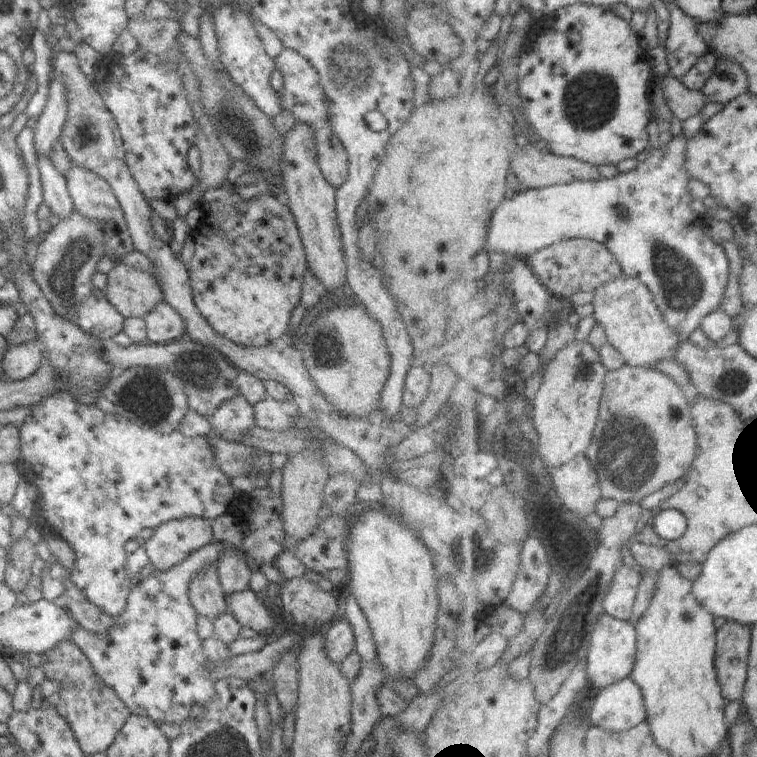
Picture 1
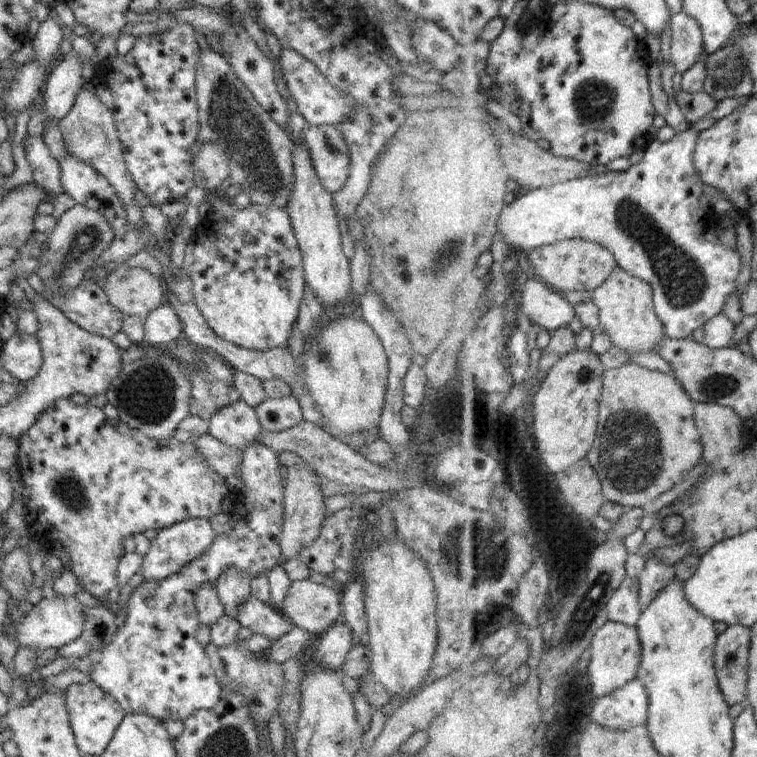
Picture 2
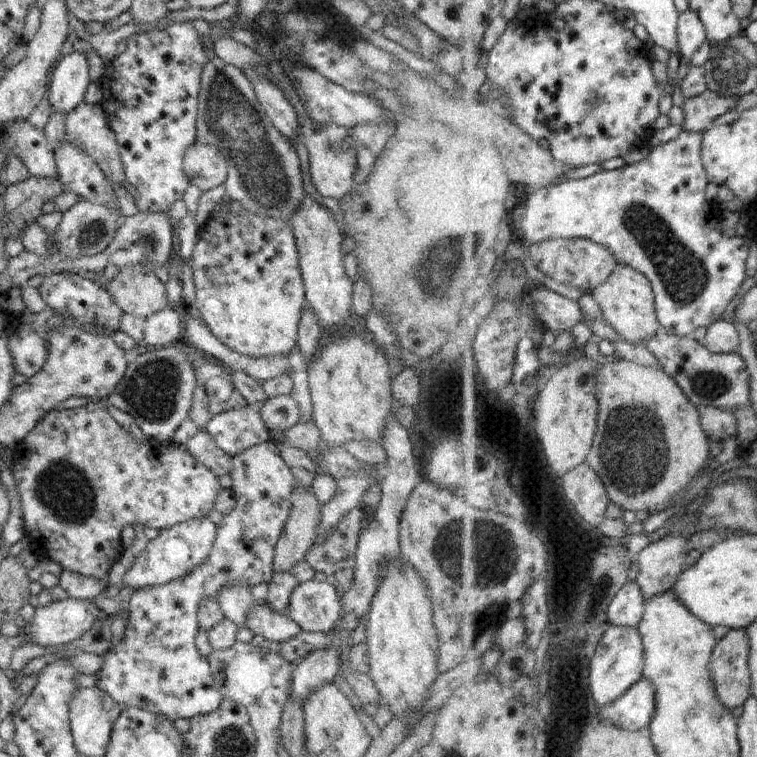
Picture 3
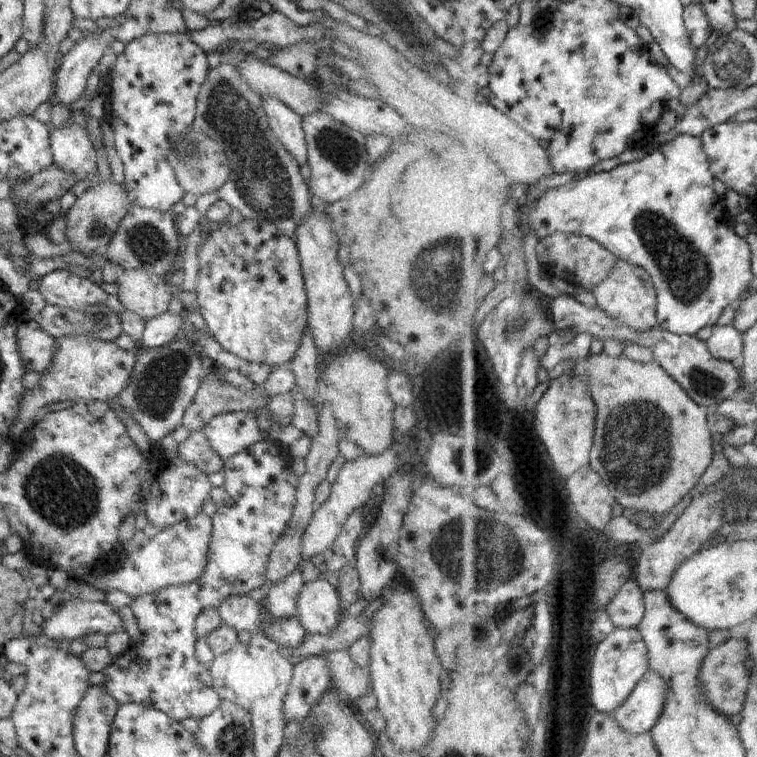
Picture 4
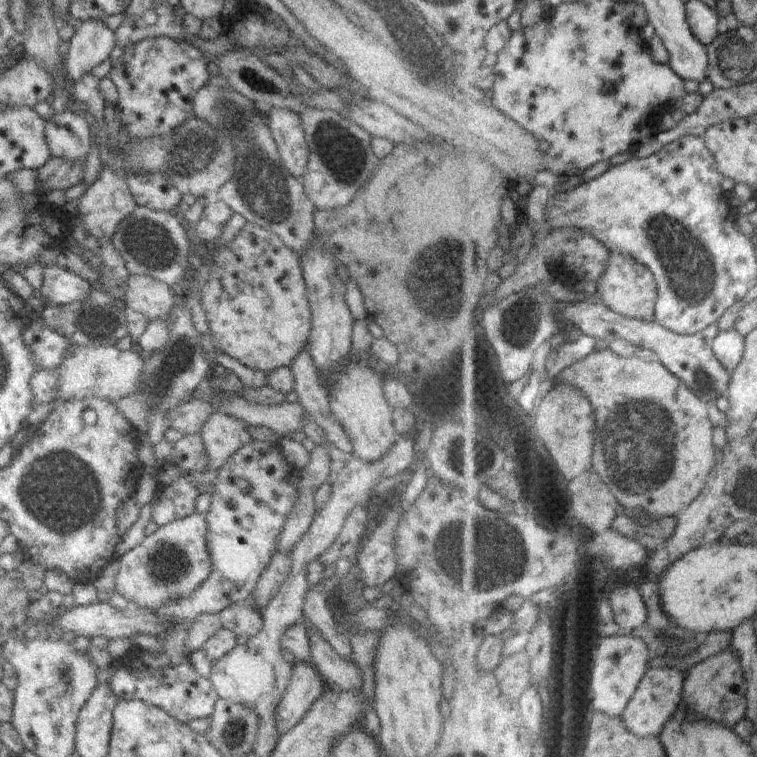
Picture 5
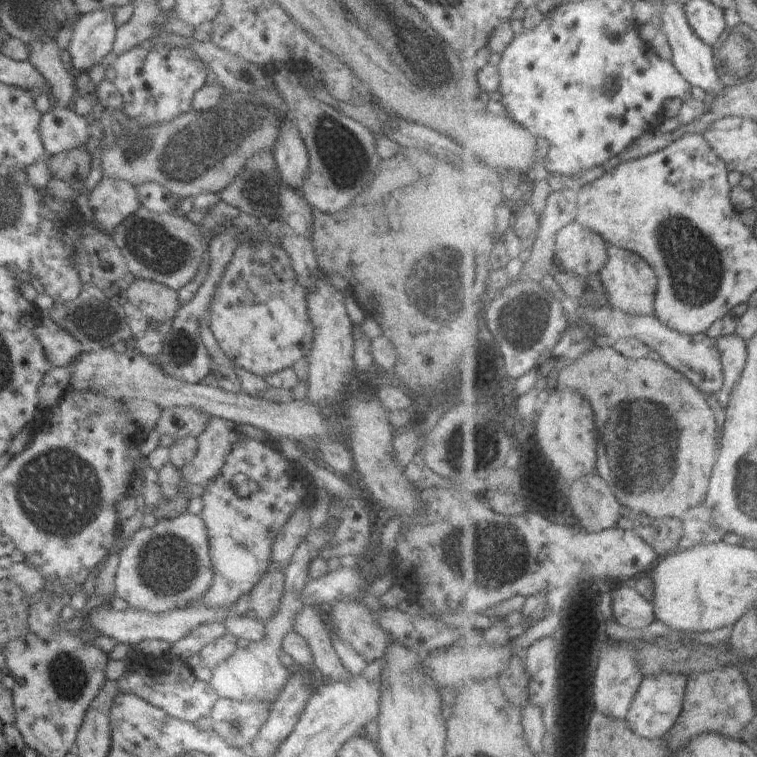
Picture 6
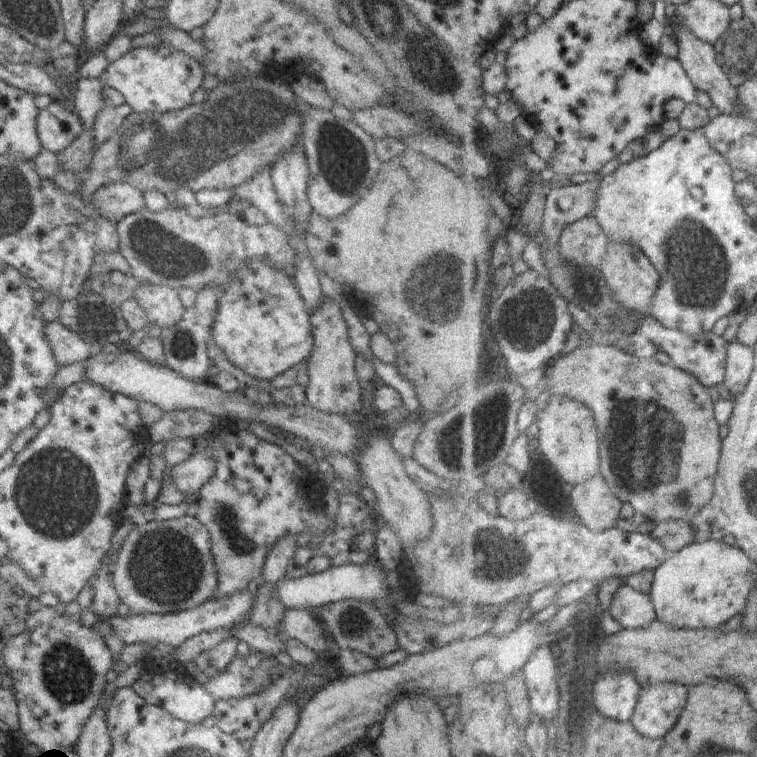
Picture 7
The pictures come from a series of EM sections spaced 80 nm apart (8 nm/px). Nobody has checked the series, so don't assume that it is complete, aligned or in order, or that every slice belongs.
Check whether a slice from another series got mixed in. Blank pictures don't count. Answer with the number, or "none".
none

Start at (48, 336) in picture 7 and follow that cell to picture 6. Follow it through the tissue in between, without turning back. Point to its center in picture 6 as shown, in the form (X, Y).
(60, 348)

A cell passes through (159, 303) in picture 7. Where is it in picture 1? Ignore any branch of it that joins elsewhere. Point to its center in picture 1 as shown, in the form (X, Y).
(133, 293)

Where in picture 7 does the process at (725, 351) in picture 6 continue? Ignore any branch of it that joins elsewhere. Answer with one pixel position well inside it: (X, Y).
(742, 359)

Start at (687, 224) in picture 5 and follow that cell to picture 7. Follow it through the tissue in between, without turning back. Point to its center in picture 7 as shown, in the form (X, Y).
(680, 205)

